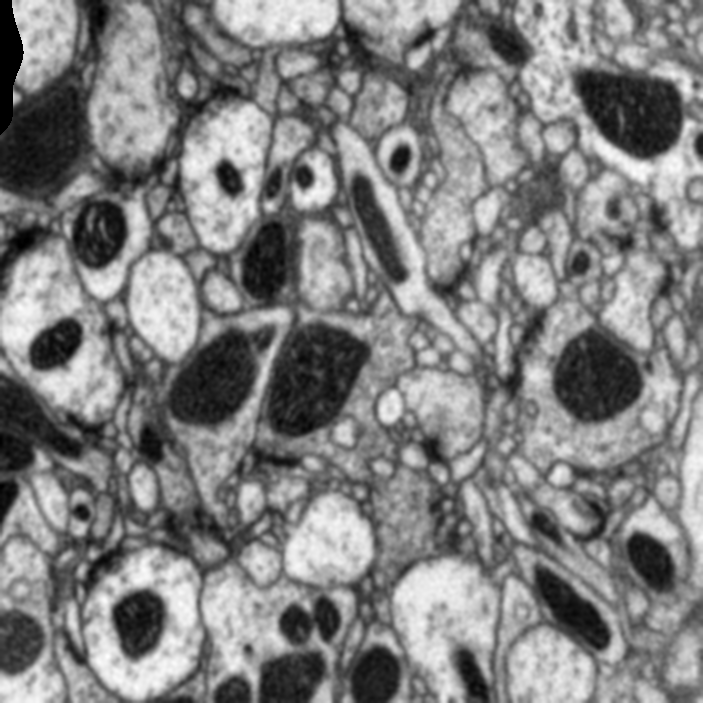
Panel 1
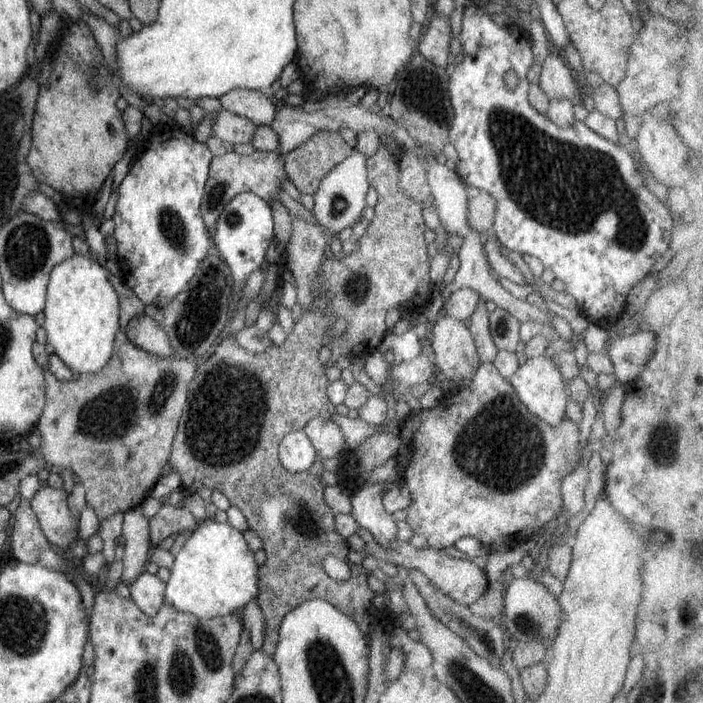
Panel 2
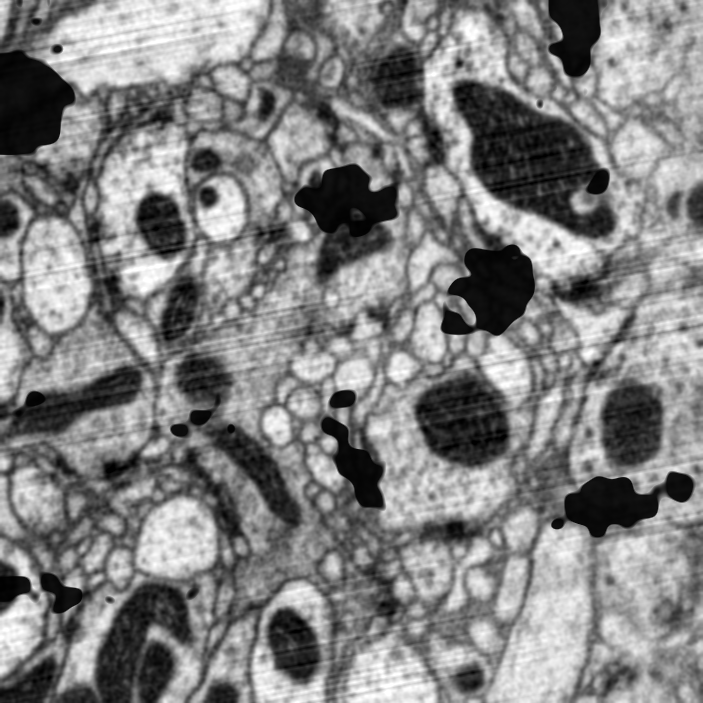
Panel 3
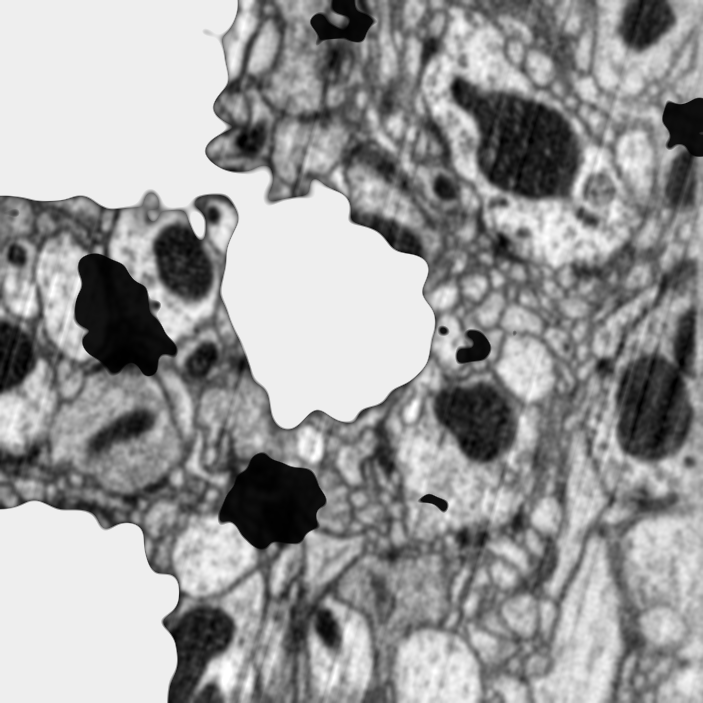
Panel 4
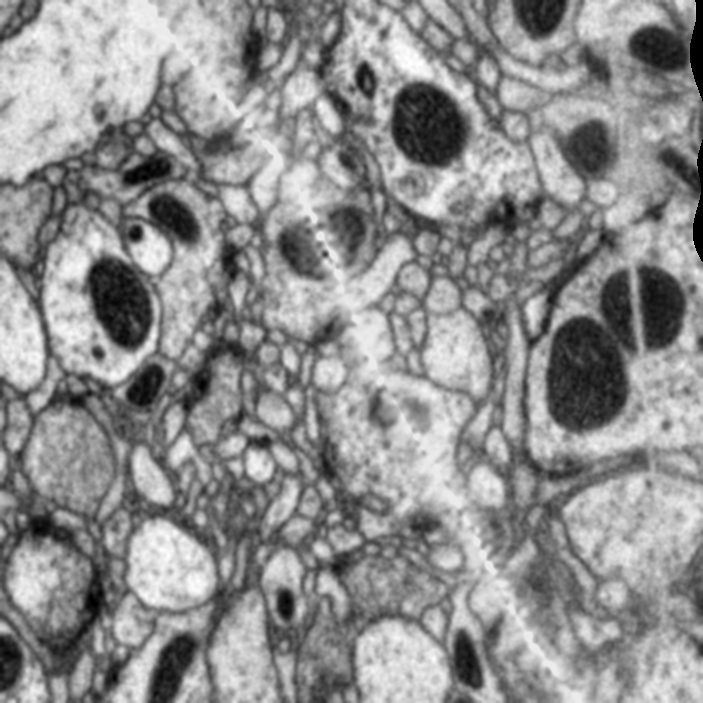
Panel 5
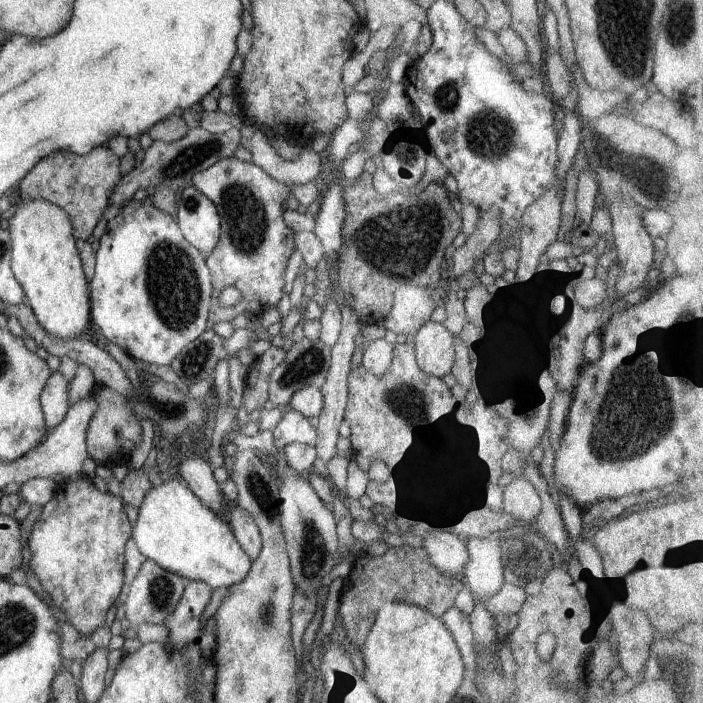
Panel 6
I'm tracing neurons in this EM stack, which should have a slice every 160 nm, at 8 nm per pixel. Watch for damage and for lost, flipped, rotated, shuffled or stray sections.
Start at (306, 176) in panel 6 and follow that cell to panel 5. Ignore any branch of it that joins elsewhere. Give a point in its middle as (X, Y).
(166, 141)

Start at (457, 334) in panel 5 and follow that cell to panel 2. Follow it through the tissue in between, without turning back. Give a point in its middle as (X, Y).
(539, 385)

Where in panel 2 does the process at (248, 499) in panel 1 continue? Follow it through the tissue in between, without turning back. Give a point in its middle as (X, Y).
(135, 526)

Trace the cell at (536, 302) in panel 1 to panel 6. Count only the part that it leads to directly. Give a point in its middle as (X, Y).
(434, 351)

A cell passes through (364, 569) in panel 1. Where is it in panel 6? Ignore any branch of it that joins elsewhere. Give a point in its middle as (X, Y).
(174, 529)

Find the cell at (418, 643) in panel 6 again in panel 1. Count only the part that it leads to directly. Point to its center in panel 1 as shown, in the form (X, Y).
(550, 679)

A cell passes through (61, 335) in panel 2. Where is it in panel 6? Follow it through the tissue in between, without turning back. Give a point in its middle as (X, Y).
(46, 261)

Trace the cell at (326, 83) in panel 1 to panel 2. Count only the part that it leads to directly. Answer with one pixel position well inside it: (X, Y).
(226, 126)

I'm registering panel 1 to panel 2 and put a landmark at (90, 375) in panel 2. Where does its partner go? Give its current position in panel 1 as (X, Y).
(172, 351)

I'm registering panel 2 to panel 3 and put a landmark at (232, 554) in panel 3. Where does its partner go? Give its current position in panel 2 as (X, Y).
(255, 577)

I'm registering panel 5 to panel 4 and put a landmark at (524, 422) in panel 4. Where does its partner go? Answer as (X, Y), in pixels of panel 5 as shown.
(469, 401)

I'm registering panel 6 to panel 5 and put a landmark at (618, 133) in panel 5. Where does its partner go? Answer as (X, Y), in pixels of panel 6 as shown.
(698, 169)

